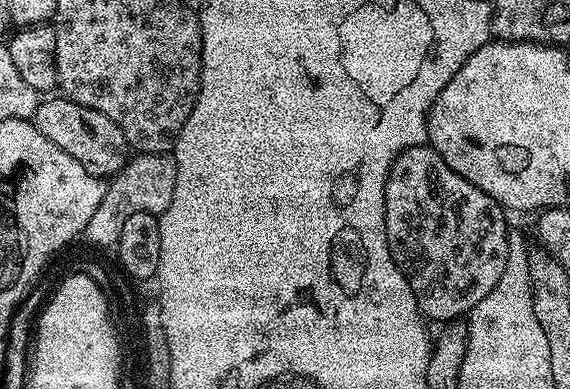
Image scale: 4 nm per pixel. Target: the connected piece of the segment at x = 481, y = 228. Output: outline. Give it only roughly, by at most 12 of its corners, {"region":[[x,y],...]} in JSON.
{"region":[[430,145],[385,185],[389,253],[439,325],[501,281],[504,208]]}

